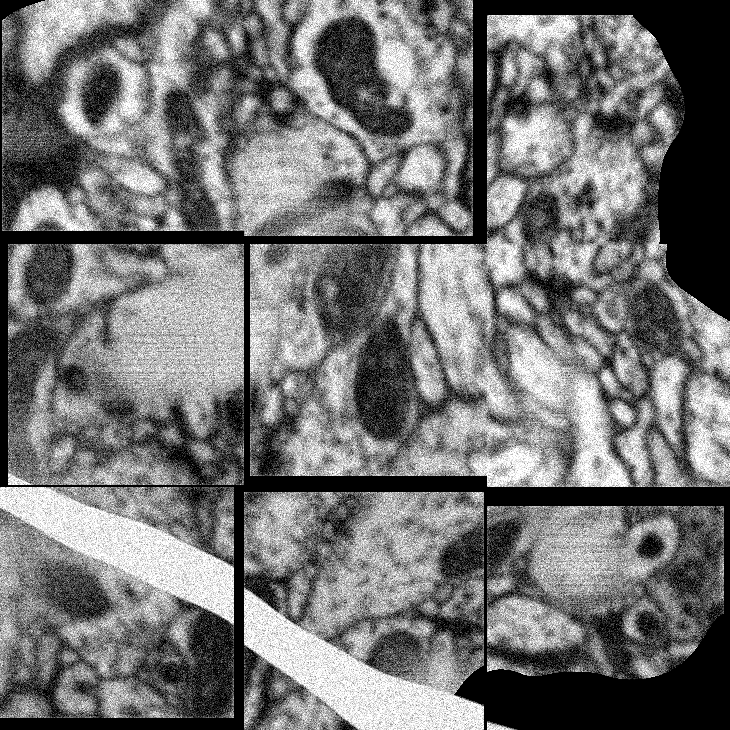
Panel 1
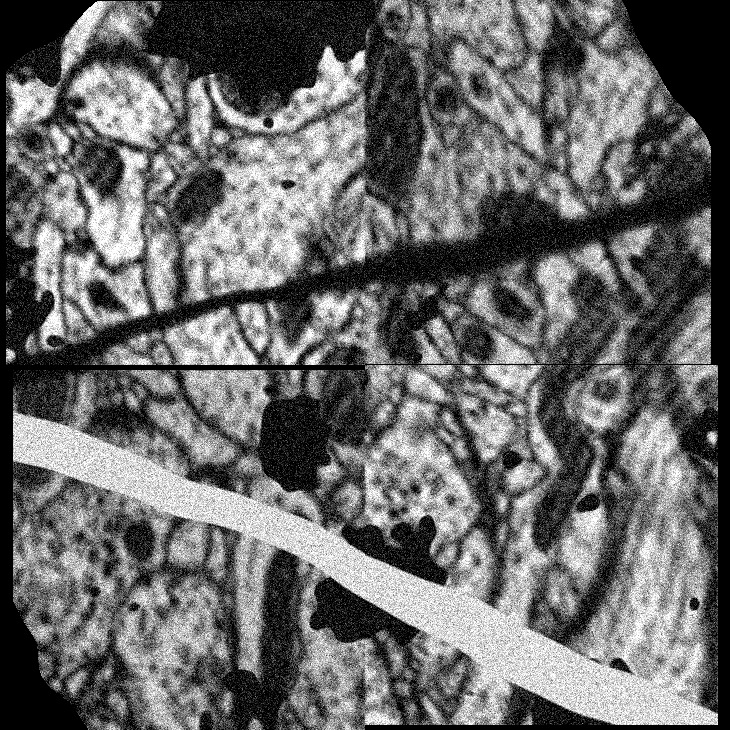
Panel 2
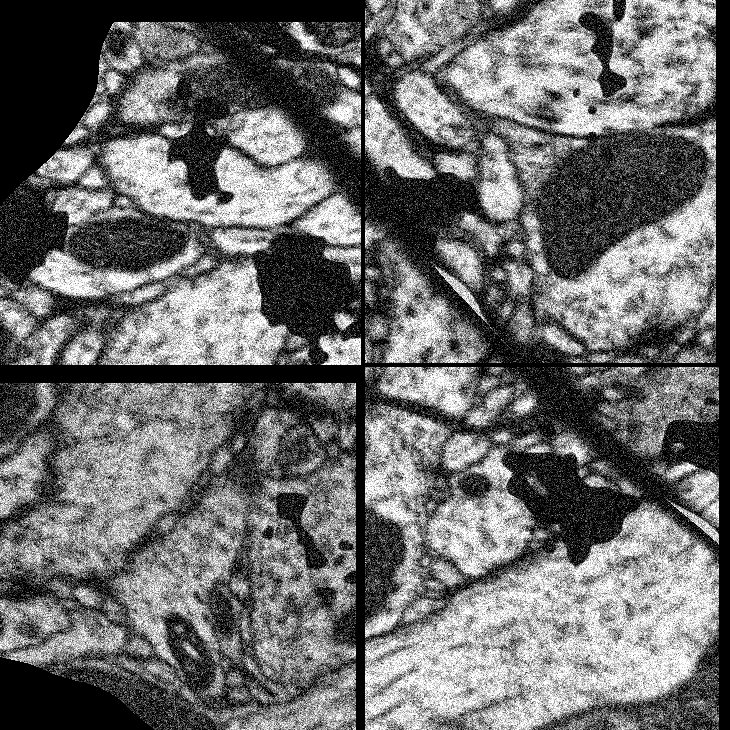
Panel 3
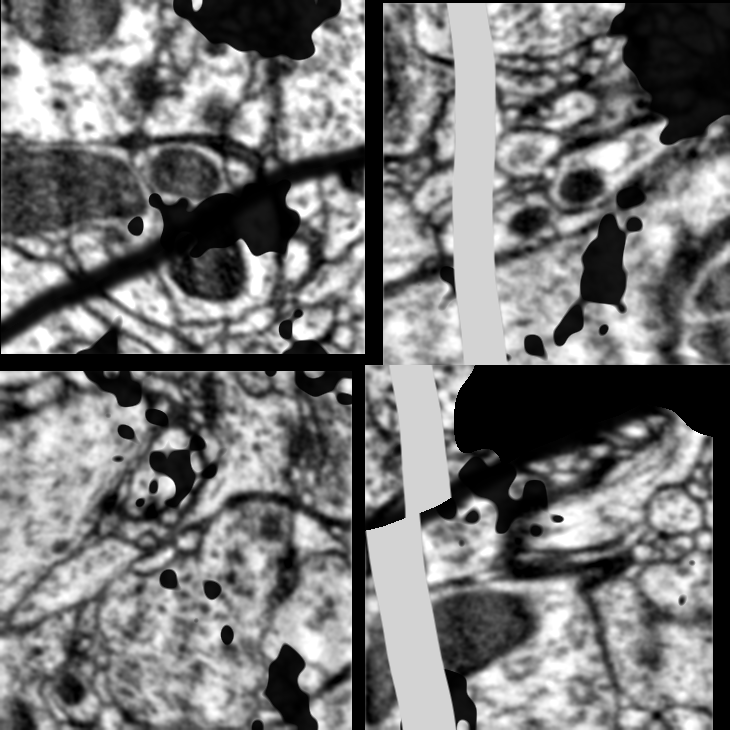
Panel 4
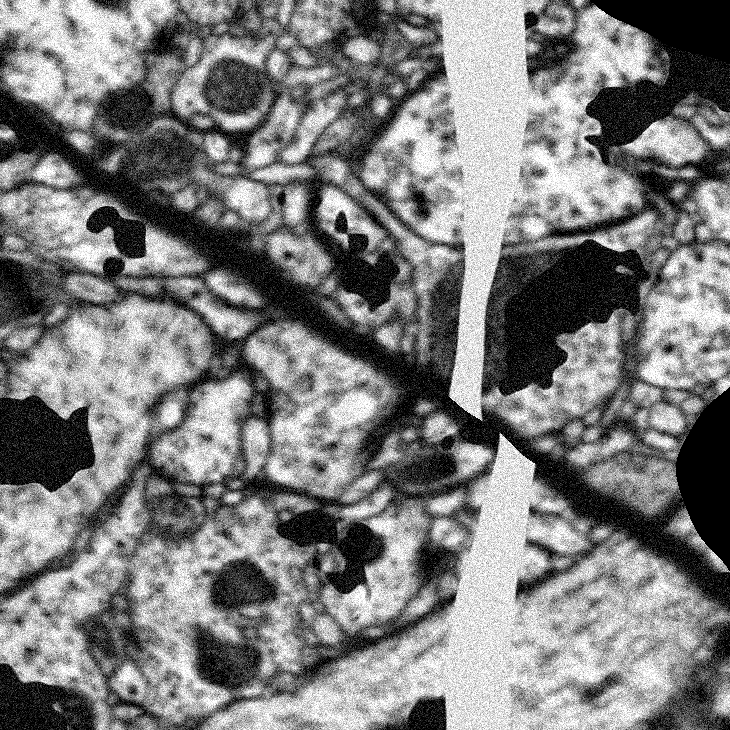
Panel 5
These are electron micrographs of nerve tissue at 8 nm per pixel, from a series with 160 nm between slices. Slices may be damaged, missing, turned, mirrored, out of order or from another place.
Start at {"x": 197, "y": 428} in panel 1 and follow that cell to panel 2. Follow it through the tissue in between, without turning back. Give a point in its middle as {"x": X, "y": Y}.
{"x": 443, "y": 338}

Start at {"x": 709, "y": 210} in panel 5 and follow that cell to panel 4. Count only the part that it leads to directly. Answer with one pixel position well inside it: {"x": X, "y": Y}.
{"x": 676, "y": 514}

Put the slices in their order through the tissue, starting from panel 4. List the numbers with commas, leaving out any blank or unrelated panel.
4, 3, 5, 2, 1

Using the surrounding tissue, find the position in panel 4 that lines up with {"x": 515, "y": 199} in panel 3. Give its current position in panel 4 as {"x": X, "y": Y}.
{"x": 349, "y": 278}

